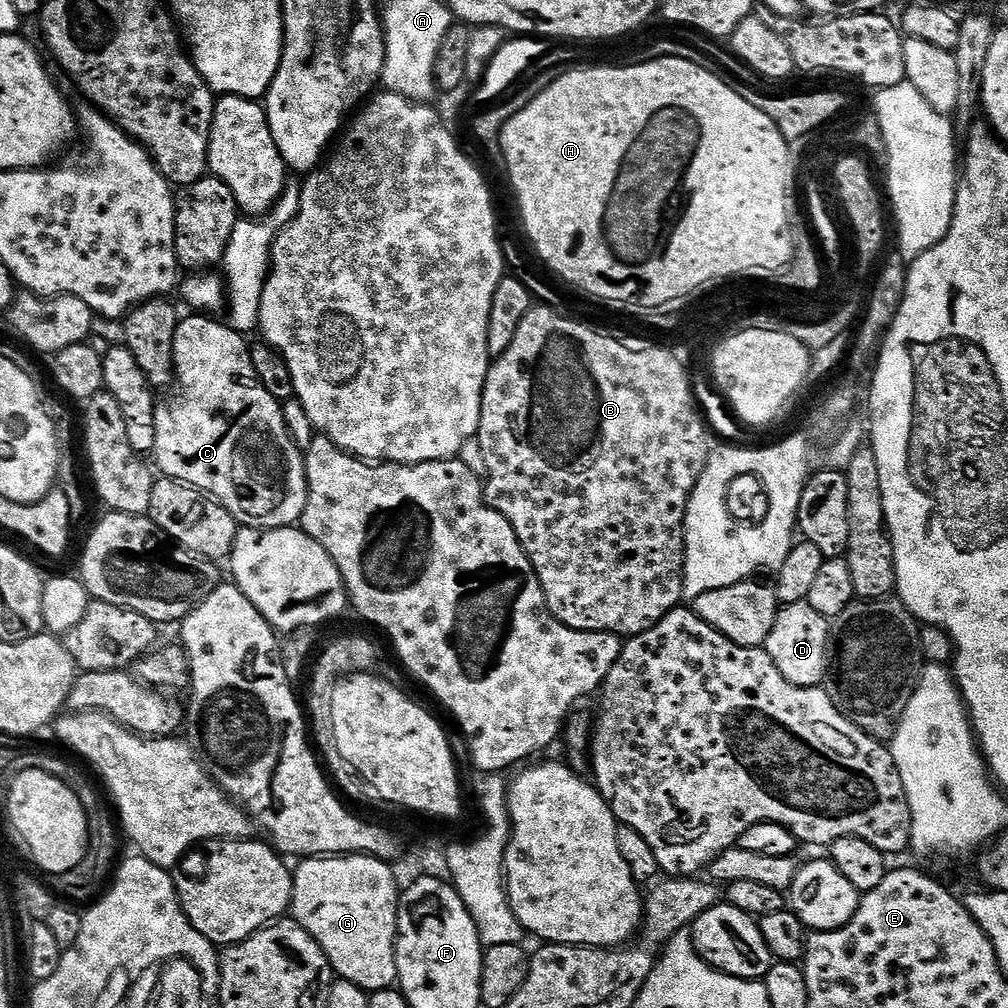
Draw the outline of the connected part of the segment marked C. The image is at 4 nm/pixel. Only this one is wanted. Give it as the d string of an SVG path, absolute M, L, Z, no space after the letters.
M188 314L181 319L178 330L174 334L174 373L175 383L180 383L180 393L169 400L161 399L156 406L156 421L154 422L154 459L155 467L161 468L163 475L169 480L178 480L182 484L189 484L217 500L222 507L236 520L237 525L245 528L290 528L299 525L300 516L306 510L308 497L308 475L304 469L304 452L298 445L292 443L290 434L286 430L284 410L281 401L273 398L270 390L258 382L254 374L254 362L250 351L250 344L241 333L227 323L219 324L219 319L208 314Z

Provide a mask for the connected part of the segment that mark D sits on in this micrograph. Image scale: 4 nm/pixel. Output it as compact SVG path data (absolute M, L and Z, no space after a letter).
M807 600L783 605L777 611L774 630L770 630L768 635L766 651L770 654L770 658L774 658L774 666L778 666L778 670L782 670L782 678L786 678L786 682L794 682L794 686L802 686L803 688L815 688L823 685L824 678L828 675L829 631L829 617L818 614L818 610L814 610L814 606L810 606Z

